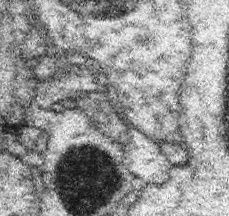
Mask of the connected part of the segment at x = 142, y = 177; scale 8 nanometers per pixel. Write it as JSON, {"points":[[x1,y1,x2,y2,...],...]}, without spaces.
{"points":[[130,125,130,139,123,145,123,162,139,177,140,182,165,182,170,163,155,138]]}

